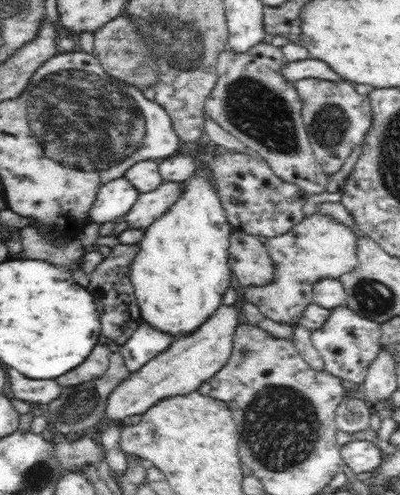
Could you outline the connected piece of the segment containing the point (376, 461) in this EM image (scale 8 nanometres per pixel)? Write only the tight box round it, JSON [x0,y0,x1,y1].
[338,440,383,474]

